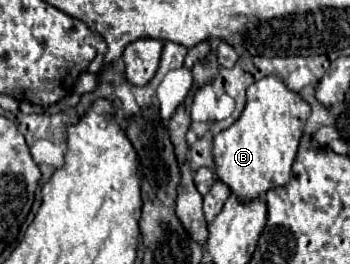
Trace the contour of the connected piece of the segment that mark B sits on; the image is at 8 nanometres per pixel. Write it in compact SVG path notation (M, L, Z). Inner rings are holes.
M266 75L252 83L246 89L246 107L240 119L214 137L218 179L222 179L242 201L256 199L268 189L288 183L308 115L308 103L294 91L288 91L288 85L278 75Z

